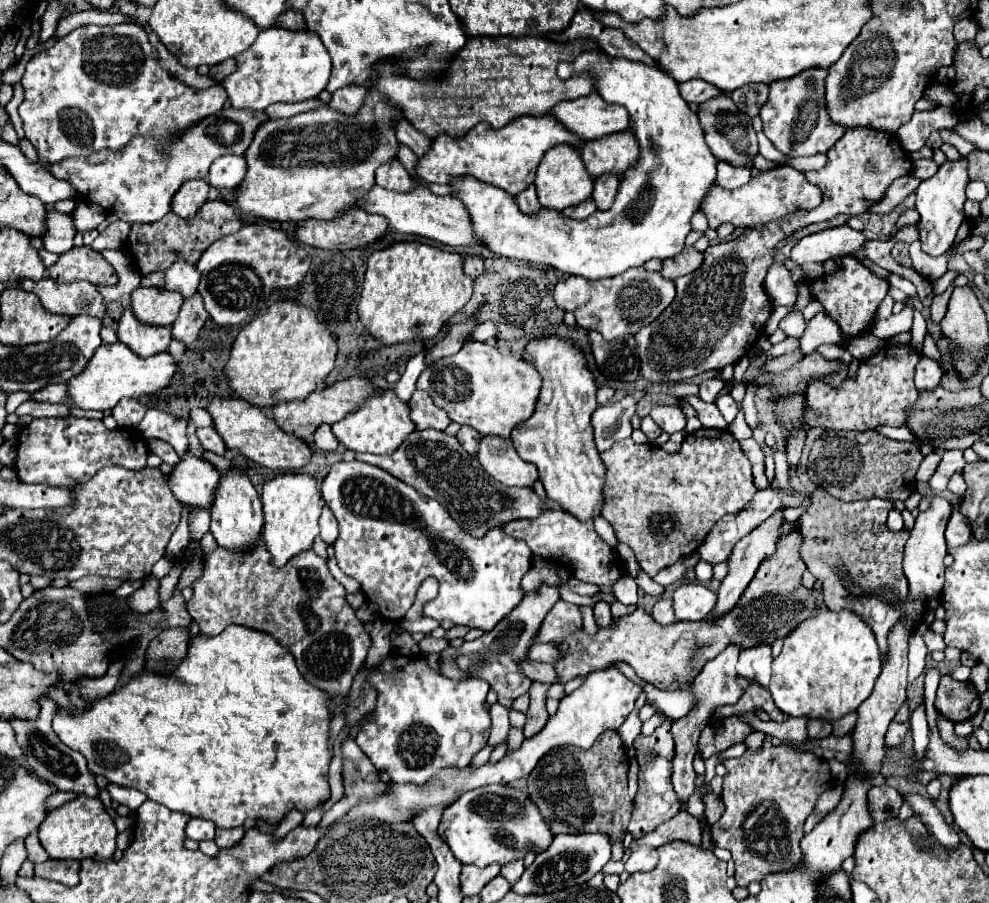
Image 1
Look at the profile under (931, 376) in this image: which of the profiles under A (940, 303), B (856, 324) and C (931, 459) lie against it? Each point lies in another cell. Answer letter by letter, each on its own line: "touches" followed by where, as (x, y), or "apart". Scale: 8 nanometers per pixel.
A: apart
B: apart
C: apart

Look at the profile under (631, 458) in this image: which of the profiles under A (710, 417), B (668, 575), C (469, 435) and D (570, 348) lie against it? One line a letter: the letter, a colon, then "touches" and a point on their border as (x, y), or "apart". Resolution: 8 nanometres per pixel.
A: touches (714, 429)
B: touches (675, 561)
C: apart
D: touches (604, 482)

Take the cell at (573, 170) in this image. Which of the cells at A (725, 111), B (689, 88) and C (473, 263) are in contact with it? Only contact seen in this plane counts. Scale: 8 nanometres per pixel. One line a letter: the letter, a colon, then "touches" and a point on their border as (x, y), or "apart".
A: apart
B: apart
C: apart

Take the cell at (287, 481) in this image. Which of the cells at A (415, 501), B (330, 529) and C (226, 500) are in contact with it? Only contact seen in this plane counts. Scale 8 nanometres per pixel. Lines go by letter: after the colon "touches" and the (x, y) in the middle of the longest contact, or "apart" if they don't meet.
A: touches (321, 497)
B: touches (318, 520)
C: touches (263, 514)

